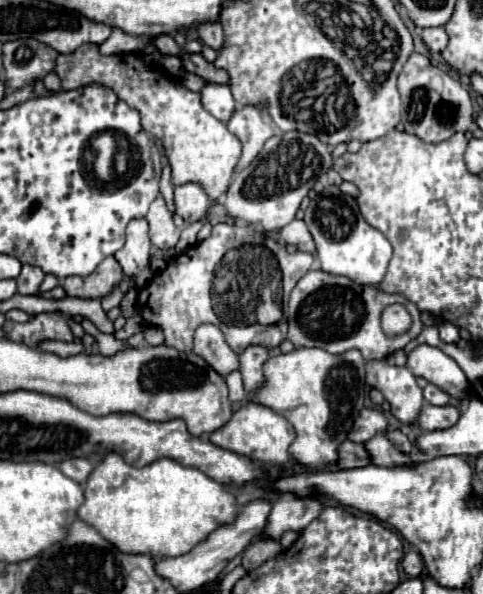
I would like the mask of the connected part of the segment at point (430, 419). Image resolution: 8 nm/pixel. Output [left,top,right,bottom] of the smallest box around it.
[418,405,460,431]

